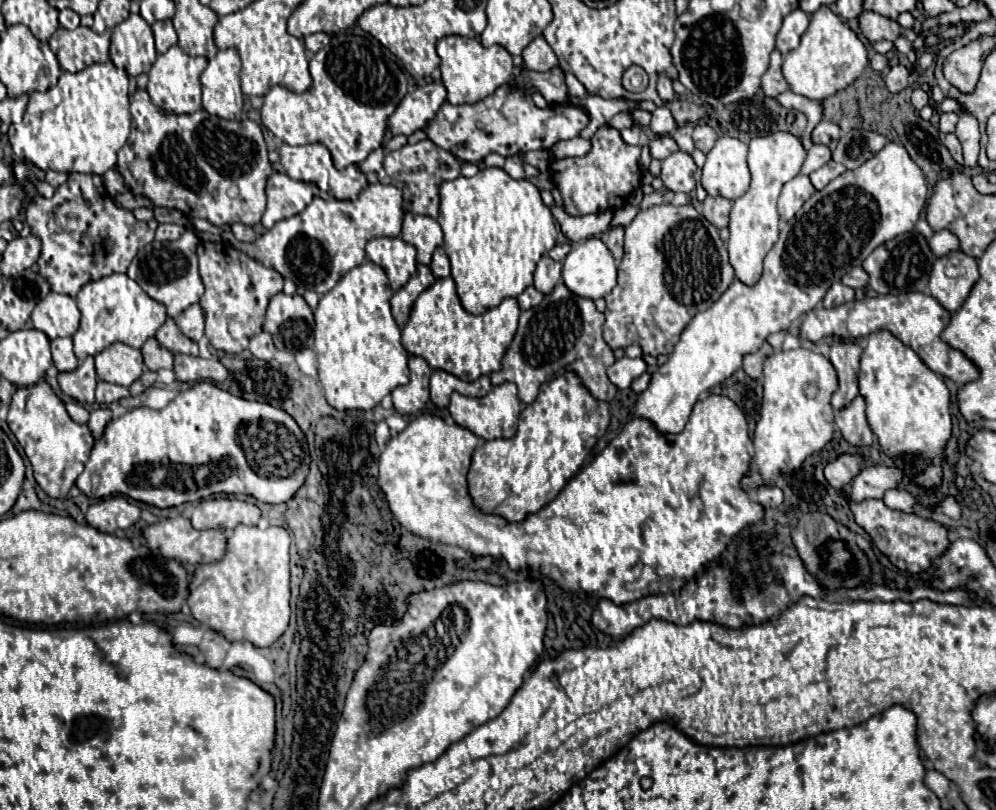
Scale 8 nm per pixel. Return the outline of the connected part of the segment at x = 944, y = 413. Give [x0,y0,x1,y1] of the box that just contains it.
[860,330,952,488]

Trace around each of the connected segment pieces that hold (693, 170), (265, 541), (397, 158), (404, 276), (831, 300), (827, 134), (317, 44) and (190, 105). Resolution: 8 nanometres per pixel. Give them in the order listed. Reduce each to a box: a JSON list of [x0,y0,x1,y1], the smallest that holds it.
[[660,150,700,192],[188,526,290,646],[377,140,460,218],[364,238,416,290],[822,282,854,308],[812,120,840,144],[304,32,330,52],[148,46,208,114]]

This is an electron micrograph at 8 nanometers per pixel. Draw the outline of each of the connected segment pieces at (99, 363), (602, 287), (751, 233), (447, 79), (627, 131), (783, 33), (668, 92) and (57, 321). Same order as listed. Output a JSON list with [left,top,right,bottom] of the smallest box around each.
[[94,342,144,386],[562,238,616,298],[730,132,806,284],[436,36,512,106],[622,126,642,144],[776,8,810,54],[656,74,676,102],[30,292,80,340]]

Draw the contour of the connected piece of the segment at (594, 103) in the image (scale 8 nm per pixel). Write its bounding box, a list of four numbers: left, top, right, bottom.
[566,96,638,138]

